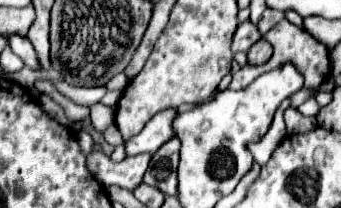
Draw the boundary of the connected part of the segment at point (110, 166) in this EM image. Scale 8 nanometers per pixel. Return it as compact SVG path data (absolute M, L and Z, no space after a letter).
M94 146L94 152L88 158L88 170L104 188L108 188L108 184L116 184L120 188L134 190L142 182L148 162L150 154L126 156L122 162L114 162L112 158L104 156L98 146Z

